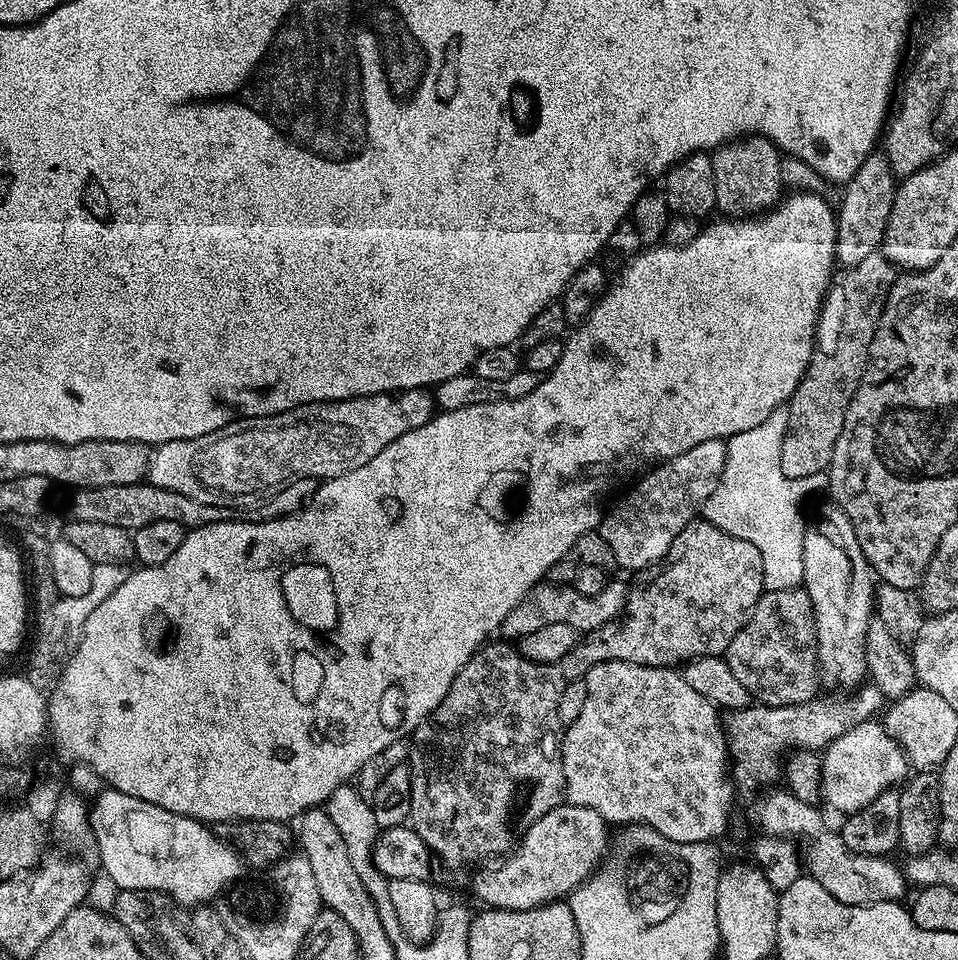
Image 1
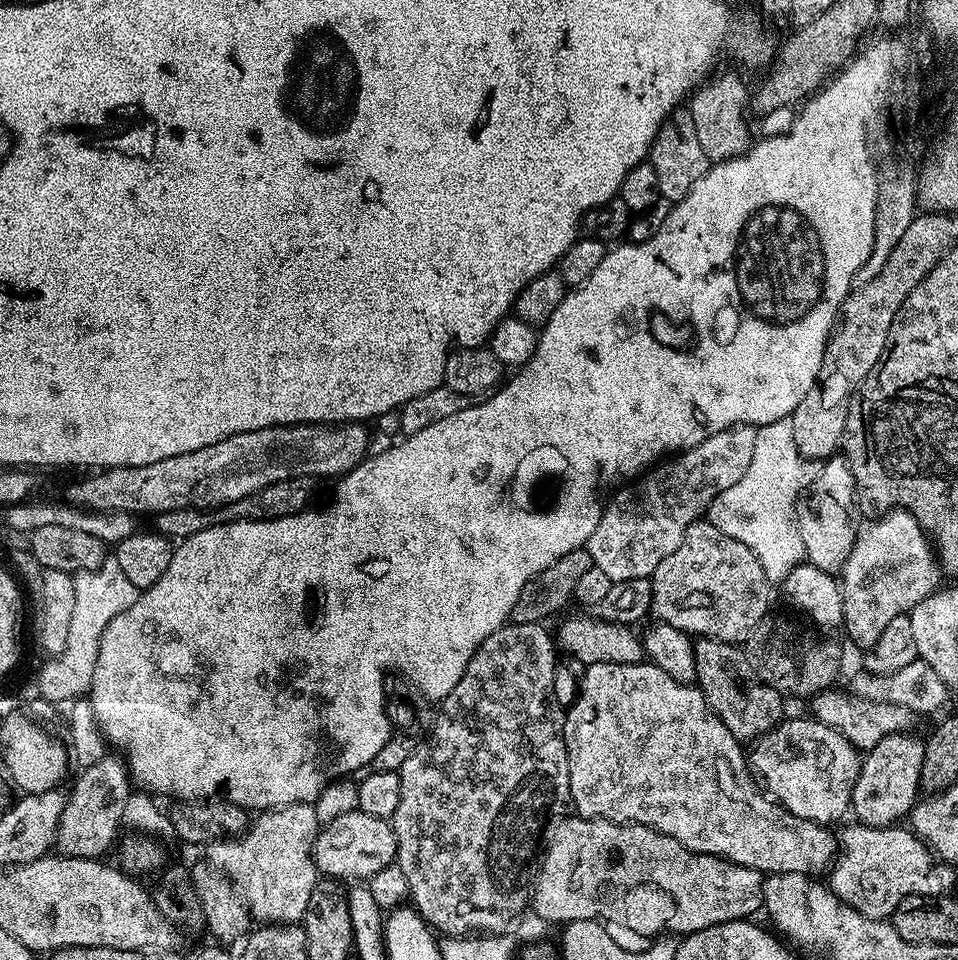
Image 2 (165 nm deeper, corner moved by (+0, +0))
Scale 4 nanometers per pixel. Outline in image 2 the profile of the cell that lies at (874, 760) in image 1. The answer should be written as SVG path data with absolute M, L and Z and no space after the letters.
M785 718L769 732L759 736L751 745L752 752L750 748L750 768L762 781L767 795L777 801L787 812L815 824L832 826L835 820L843 821L845 819L843 816L849 815L852 791L860 773L862 756L845 736L838 734L838 730L820 724L814 718L807 719Z

